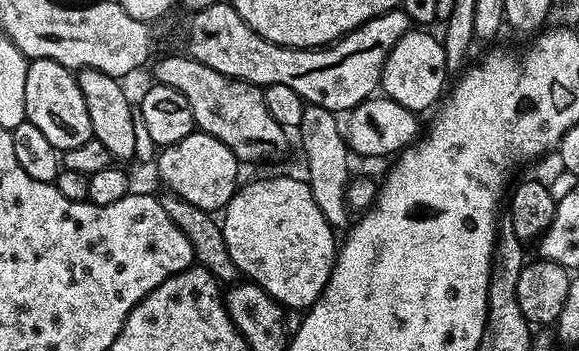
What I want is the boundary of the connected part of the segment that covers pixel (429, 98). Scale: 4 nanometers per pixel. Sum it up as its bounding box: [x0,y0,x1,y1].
[381,30,448,114]

